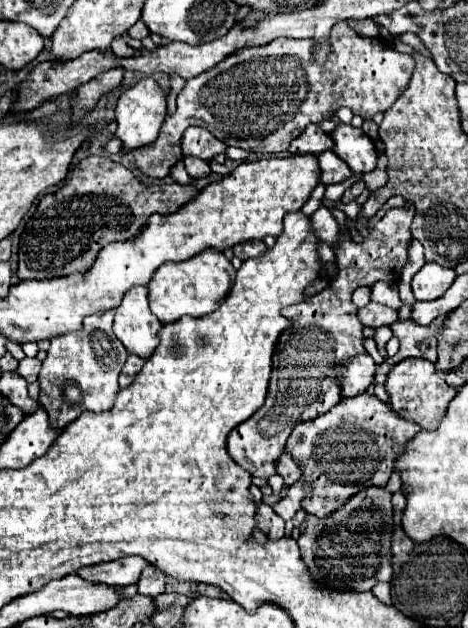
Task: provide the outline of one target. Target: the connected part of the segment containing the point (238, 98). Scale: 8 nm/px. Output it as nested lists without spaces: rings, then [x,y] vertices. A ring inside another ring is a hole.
[[[340,21],[332,27],[330,31],[330,45],[332,45],[332,55],[328,55],[328,59],[324,63],[316,63],[316,59],[312,57],[312,51],[314,51],[314,39],[276,39],[272,41],[270,45],[266,47],[250,47],[250,49],[244,49],[244,51],[238,51],[236,55],[230,55],[228,59],[224,59],[222,63],[218,63],[218,67],[214,67],[212,71],[206,71],[204,75],[198,75],[194,79],[188,79],[186,85],[182,87],[182,91],[178,93],[176,97],[176,113],[166,117],[164,119],[164,125],[160,129],[160,135],[154,143],[146,145],[146,147],[140,147],[134,151],[134,163],[148,163],[148,167],[156,169],[156,171],[148,171],[146,177],[152,177],[152,179],[162,179],[170,173],[170,169],[182,159],[182,149],[180,149],[180,139],[182,139],[182,133],[190,127],[190,125],[198,125],[198,127],[206,127],[214,137],[218,137],[220,141],[224,141],[226,145],[230,147],[240,147],[240,149],[246,149],[246,151],[254,151],[254,153],[282,153],[290,147],[292,139],[298,137],[306,125],[310,123],[322,123],[322,119],[330,119],[340,107],[348,107],[354,115],[360,115],[362,119],[372,119],[376,113],[384,113],[386,109],[390,109],[394,105],[394,101],[398,99],[398,95],[402,95],[402,91],[408,87],[410,83],[410,75],[414,71],[414,57],[412,55],[404,55],[404,53],[398,53],[390,43],[386,43],[384,39],[366,39],[362,35],[358,35],[346,21]]]

